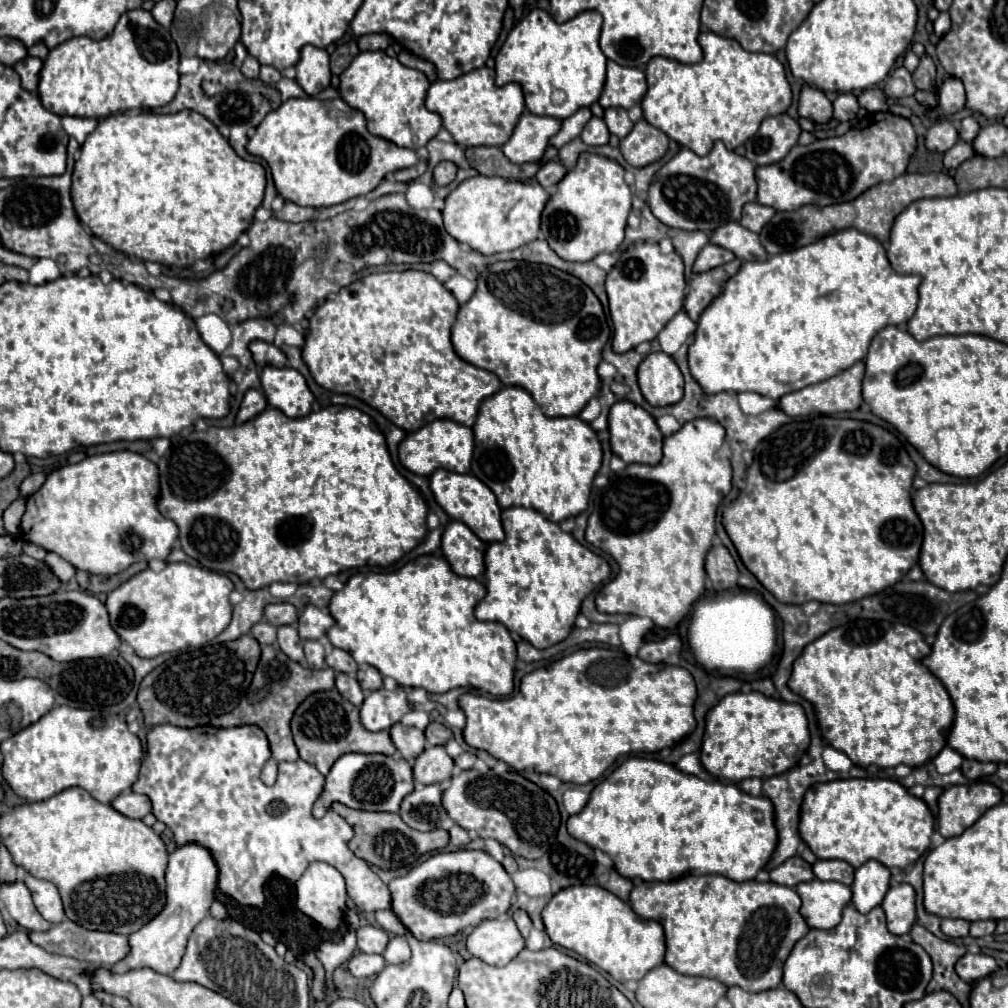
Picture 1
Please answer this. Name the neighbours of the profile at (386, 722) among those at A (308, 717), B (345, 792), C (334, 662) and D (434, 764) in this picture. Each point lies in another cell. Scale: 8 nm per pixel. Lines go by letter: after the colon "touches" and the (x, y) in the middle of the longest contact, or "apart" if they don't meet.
A: touches (369, 729)
B: apart
C: apart
D: apart

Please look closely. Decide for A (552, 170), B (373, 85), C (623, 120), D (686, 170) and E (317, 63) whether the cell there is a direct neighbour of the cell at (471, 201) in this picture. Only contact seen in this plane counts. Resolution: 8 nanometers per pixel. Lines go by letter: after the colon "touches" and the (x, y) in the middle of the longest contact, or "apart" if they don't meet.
A: touches (542, 186)
B: apart
C: apart
D: apart
E: apart

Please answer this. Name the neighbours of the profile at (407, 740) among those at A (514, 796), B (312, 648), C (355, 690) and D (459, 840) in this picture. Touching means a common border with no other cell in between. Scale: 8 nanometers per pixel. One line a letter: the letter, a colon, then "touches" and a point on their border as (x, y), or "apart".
A: apart
B: apart
C: apart
D: apart

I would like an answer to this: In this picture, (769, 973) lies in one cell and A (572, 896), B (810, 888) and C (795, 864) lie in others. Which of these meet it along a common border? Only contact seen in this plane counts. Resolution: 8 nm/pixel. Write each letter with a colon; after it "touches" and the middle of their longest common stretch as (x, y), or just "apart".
A: touches (656, 921)
B: touches (800, 907)
C: touches (781, 884)

